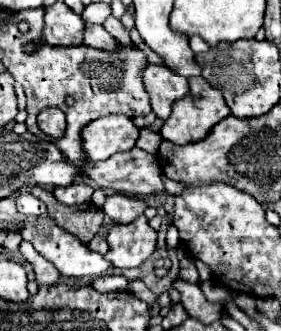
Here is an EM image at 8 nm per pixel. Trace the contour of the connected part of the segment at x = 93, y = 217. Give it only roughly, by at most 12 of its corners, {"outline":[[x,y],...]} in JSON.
{"outline":[[30,188],[60,228],[88,244],[104,212],[60,204],[50,190]]}

